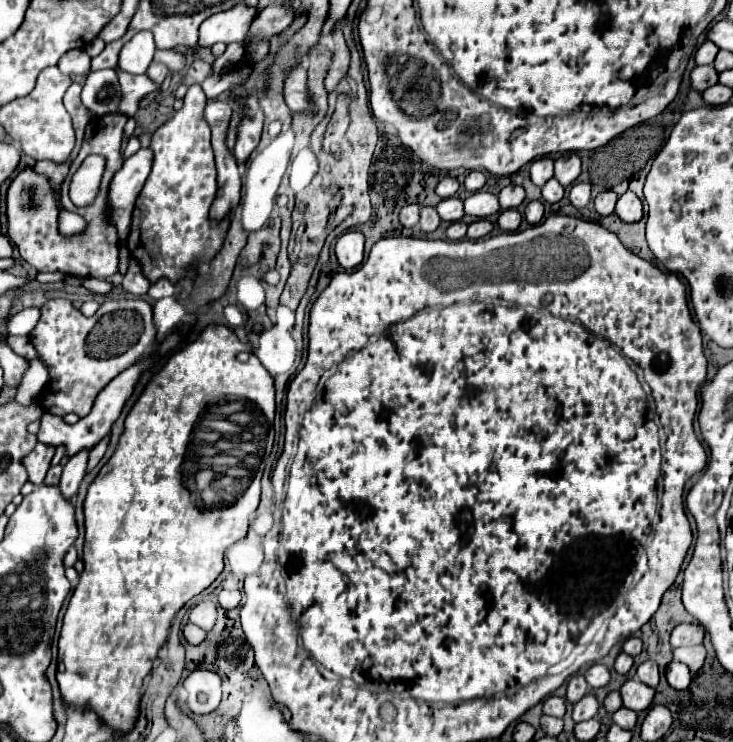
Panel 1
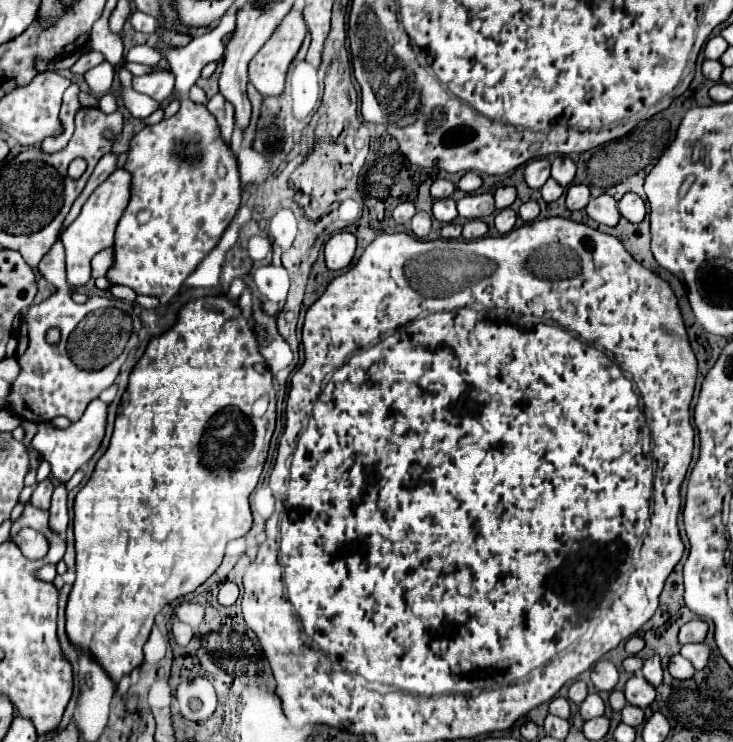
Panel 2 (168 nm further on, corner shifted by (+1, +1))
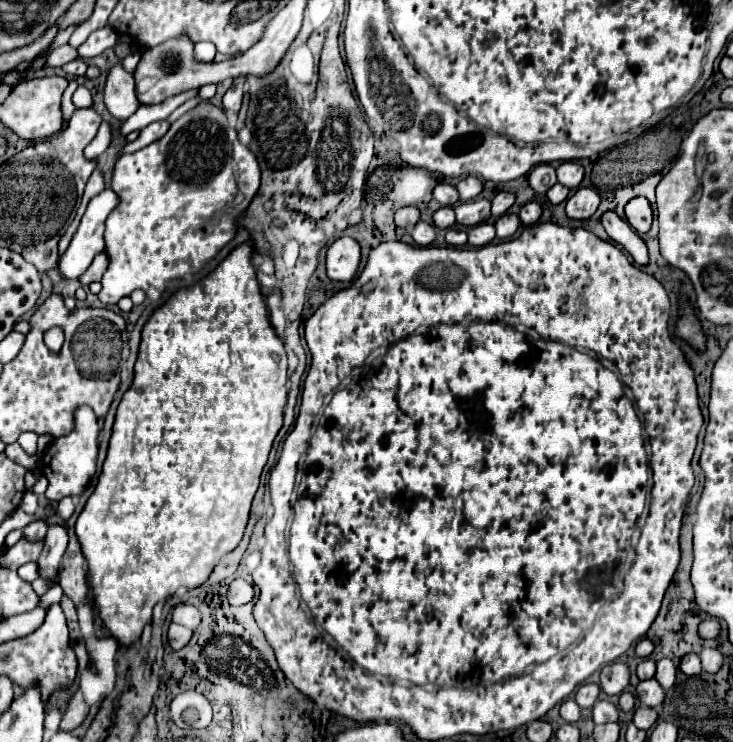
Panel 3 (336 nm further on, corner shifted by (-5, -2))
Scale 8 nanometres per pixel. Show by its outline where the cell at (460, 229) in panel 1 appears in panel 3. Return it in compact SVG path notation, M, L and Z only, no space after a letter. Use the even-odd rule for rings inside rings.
M450 228L446 234L446 242L450 246L464 246L466 244L466 230L458 230L458 228Z

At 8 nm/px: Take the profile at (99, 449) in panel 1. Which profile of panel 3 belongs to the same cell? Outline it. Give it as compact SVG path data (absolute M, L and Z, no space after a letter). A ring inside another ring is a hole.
M70 496L64 497L59 503L58 503L58 510L56 510L56 513L63 518L65 521L67 521L72 514L75 511L75 505L73 503L73 499Z

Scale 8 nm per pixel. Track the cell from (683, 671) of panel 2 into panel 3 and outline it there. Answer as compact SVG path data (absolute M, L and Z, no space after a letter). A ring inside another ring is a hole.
M686 654L686 656L682 656L682 660L680 660L680 670L686 674L686 676L694 676L694 674L698 674L702 668L700 668L700 658L698 658L698 654Z

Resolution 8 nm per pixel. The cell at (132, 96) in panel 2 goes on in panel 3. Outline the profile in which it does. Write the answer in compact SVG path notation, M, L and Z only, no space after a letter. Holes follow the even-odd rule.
M116 64L108 74L108 80L104 86L104 102L110 114L122 122L128 120L140 108L140 102L136 100L136 90L134 90L134 76L128 74L120 64Z

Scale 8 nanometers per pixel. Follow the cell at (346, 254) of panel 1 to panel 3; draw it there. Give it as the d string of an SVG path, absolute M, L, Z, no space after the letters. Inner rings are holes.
M338 238L326 252L326 274L336 282L350 282L360 264L360 244L354 238Z

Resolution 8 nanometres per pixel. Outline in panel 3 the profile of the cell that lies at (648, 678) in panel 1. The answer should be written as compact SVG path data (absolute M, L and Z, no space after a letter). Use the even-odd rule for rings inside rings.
M664 658L664 660L658 660L656 662L656 680L662 684L662 688L664 690L668 690L672 684L674 684L674 678L676 678L676 666L674 666L674 662L672 660L668 660L668 658Z

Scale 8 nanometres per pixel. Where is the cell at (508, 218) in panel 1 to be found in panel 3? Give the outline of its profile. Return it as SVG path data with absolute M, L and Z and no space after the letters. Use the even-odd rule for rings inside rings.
M508 212L508 214L500 216L500 218L496 218L494 226L496 226L496 236L504 240L504 238L510 238L510 236L516 234L516 230L520 226L520 218L518 218L518 214Z

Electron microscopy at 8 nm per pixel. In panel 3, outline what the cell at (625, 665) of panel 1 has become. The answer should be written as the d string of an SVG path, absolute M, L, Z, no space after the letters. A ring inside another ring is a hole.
M650 658L642 660L642 662L638 664L638 670L636 670L636 674L638 674L640 680L644 680L644 678L654 678L654 672L656 672L656 662L650 660Z

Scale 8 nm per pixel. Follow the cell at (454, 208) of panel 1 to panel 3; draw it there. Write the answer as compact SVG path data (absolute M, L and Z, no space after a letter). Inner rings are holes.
M444 206L440 210L434 212L434 226L436 228L452 228L456 224L456 216L454 216L454 208L450 206Z

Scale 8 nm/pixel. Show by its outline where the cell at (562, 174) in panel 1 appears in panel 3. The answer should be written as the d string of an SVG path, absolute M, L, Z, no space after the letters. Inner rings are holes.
M562 162L558 166L558 182L568 186L568 188L576 188L580 186L584 178L584 168L578 162Z

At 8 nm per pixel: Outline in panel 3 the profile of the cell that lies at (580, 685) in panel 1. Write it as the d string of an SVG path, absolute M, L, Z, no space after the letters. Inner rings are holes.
M584 684L584 686L580 686L578 692L576 692L578 706L580 708L592 708L596 704L596 700L598 700L598 692L600 692L598 684Z

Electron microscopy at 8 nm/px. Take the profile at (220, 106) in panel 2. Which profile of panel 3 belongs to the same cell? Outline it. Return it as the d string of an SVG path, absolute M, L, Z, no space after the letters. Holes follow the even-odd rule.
M242 76L234 78L232 88L224 94L224 98L222 98L222 108L224 108L226 112L234 112L234 114L240 112L240 106L242 106L242 84L244 84L244 78L242 78Z

